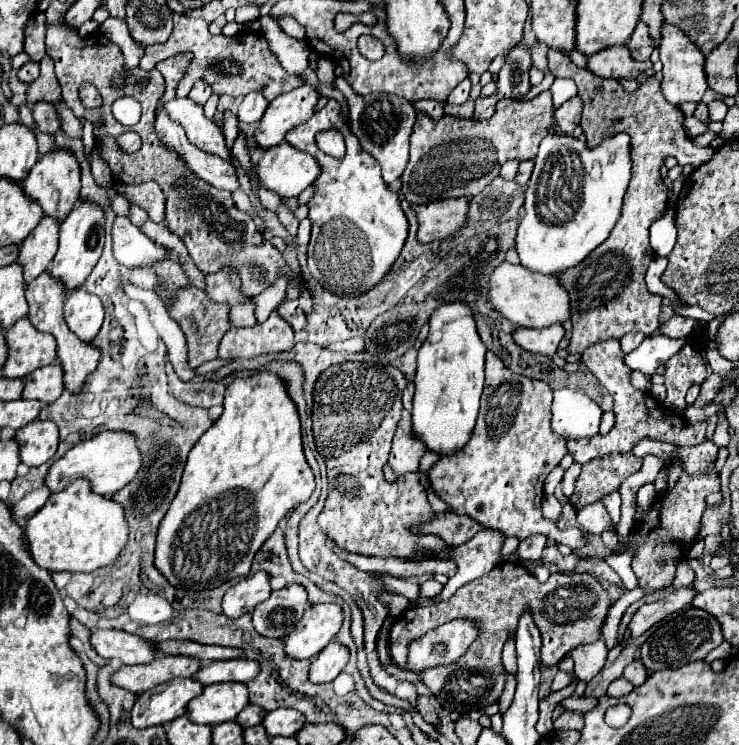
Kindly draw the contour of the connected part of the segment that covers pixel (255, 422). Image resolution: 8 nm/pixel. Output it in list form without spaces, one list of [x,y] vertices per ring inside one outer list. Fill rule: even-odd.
[[[257,371],[251,377],[235,377],[231,381],[231,385],[225,391],[225,401],[223,401],[223,413],[221,417],[203,433],[203,437],[195,443],[195,447],[189,453],[189,459],[185,463],[185,471],[183,471],[183,479],[181,479],[181,487],[167,511],[167,515],[163,517],[161,525],[159,525],[159,535],[157,535],[157,551],[155,551],[155,567],[167,577],[167,581],[173,587],[181,587],[181,589],[191,589],[191,591],[203,591],[203,589],[213,589],[223,585],[225,581],[231,581],[235,577],[243,577],[249,573],[251,569],[251,561],[253,555],[257,553],[257,549],[271,537],[271,533],[275,531],[277,523],[281,517],[285,517],[293,507],[297,507],[301,501],[307,501],[315,489],[315,475],[303,455],[303,443],[301,443],[301,421],[299,421],[299,413],[297,413],[297,405],[293,403],[289,391],[287,391],[287,383],[269,371]]]

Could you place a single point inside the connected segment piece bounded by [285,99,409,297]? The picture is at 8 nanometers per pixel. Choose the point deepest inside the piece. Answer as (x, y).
(359, 229)

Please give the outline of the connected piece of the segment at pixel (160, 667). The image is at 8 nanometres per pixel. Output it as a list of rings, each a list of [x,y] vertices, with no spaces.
[[[159,655],[147,665],[121,665],[111,677],[115,685],[143,693],[173,677],[193,677],[201,669],[197,659],[185,655]]]

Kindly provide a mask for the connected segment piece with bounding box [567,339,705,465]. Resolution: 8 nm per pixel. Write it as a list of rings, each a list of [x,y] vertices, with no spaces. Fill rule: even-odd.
[[[607,339],[601,341],[597,345],[591,345],[591,349],[585,349],[581,359],[583,363],[593,371],[593,375],[603,383],[603,387],[607,391],[611,391],[613,399],[615,399],[615,425],[607,435],[595,435],[589,439],[577,439],[577,441],[567,441],[567,449],[571,451],[573,459],[579,461],[581,465],[593,459],[599,459],[607,453],[627,453],[633,449],[635,441],[649,437],[649,439],[657,439],[657,441],[667,441],[667,443],[675,443],[675,445],[697,445],[701,441],[705,441],[705,423],[699,425],[687,425],[681,415],[677,415],[675,411],[663,409],[649,393],[641,393],[637,391],[631,381],[629,381],[629,373],[631,369],[625,365],[623,361],[625,353],[619,347],[619,341],[615,339]]]

